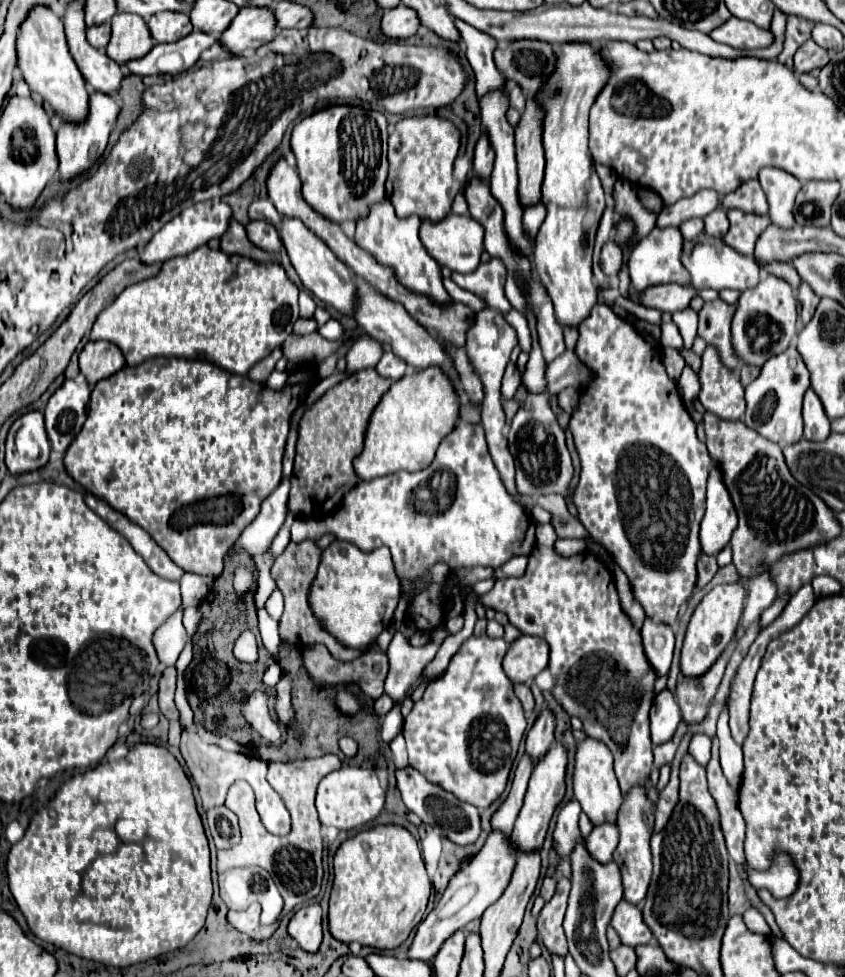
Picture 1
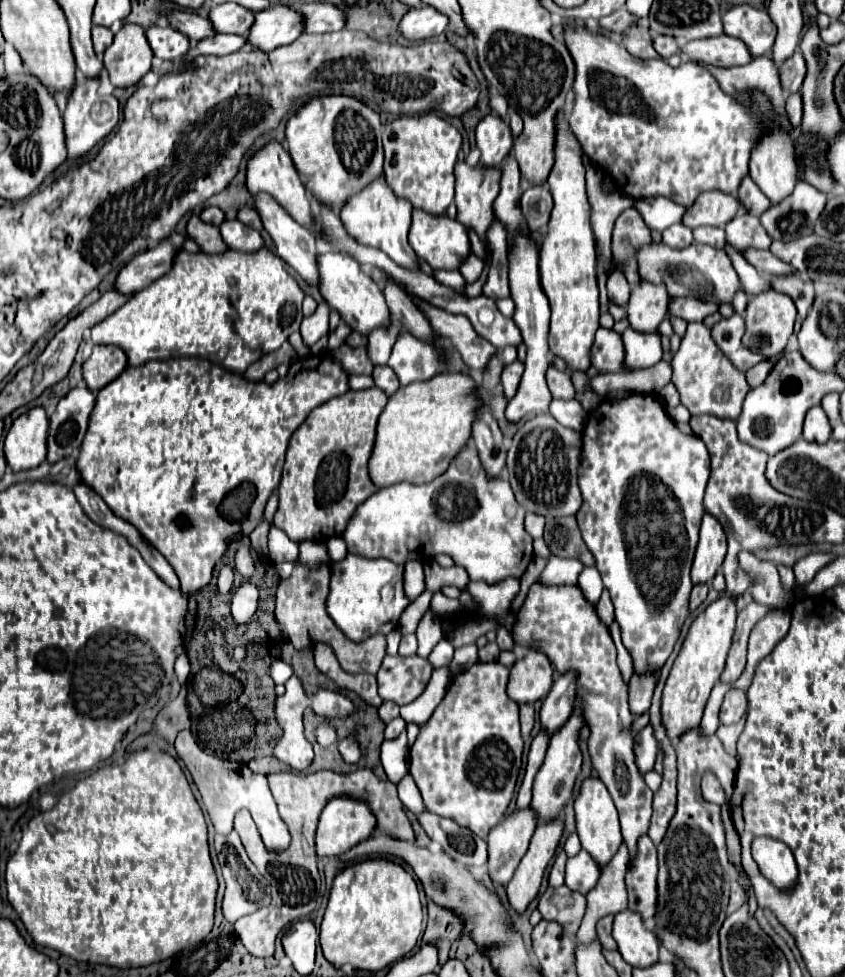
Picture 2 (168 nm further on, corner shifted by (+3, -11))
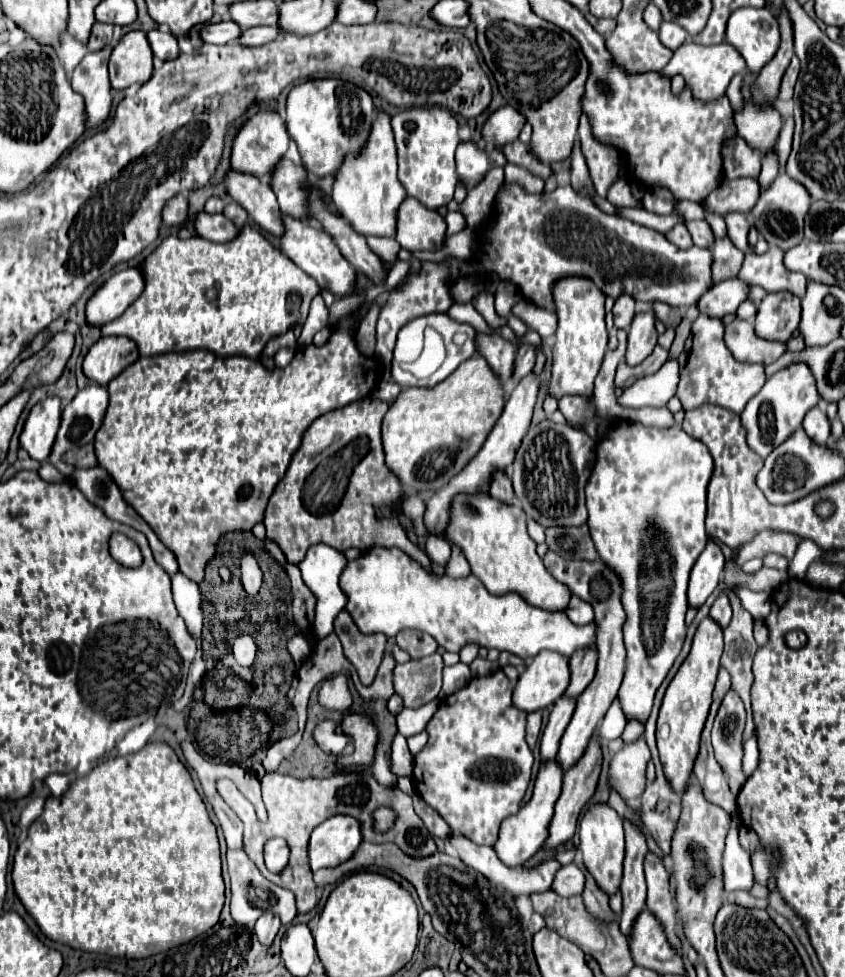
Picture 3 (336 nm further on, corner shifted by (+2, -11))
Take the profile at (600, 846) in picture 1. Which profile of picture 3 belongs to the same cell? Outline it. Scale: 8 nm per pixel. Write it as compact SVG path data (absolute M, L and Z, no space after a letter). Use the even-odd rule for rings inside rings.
M572 861L564 867L560 867L560 871L554 877L552 889L562 897L574 897L584 891L584 883L586 883L584 871L578 867L578 863Z

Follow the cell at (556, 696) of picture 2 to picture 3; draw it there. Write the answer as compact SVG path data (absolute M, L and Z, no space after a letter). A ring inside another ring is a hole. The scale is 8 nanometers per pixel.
M594 649L576 651L570 657L570 687L566 689L564 697L578 697L594 679L594 673L596 673L596 651Z

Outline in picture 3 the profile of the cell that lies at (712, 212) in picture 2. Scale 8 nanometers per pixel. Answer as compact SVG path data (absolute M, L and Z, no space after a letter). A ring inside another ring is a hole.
M734 179L724 181L722 187L712 191L704 199L704 209L710 213L716 213L720 217L726 217L728 213L750 213L754 203L760 197L758 179Z

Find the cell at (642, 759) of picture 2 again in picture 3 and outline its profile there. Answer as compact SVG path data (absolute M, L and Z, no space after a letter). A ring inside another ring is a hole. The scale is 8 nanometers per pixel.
M644 737L630 745L624 745L610 763L612 787L622 799L638 799L646 783L646 765L650 761L650 749Z

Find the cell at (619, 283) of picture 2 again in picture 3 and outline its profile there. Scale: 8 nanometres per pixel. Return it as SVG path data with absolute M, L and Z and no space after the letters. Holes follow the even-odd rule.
M622 293L622 295L616 299L612 313L614 313L614 325L616 325L616 327L622 327L622 329L628 329L630 323L632 323L632 317L634 317L634 313L636 313L636 311L634 311L634 299L632 299L632 295Z

